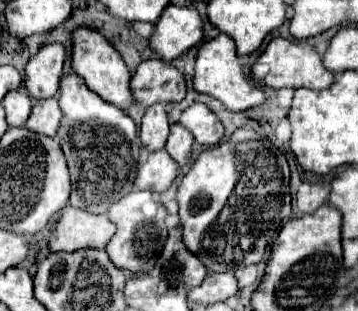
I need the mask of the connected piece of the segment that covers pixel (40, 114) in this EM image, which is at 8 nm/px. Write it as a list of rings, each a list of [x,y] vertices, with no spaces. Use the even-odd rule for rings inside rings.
[[[50,97],[50,99],[42,99],[42,101],[34,103],[32,115],[24,123],[24,127],[52,137],[52,135],[56,135],[60,121],[62,121],[62,111],[58,107],[58,99]]]

